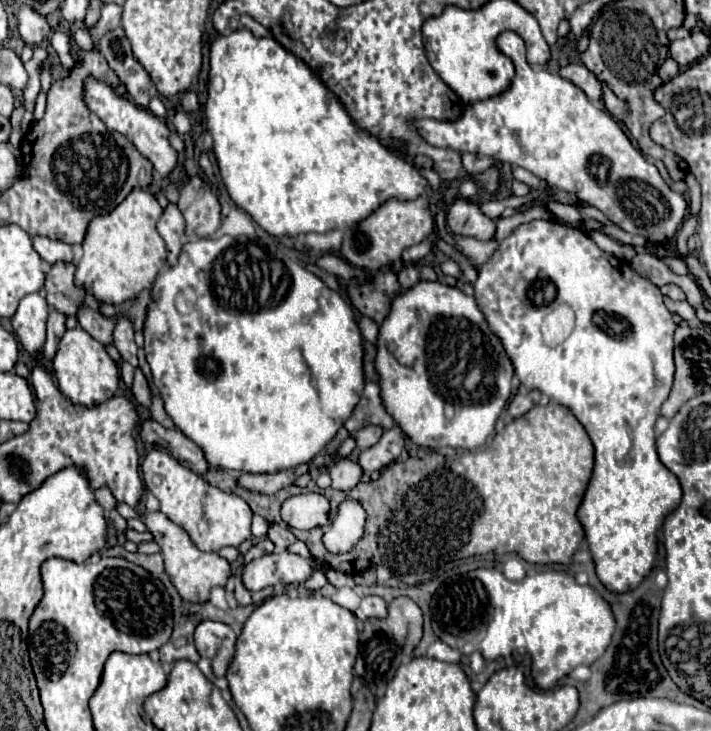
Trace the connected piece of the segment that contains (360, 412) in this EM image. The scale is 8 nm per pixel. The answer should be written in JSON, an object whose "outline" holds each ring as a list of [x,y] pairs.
{"outline":[[[372,380],[366,382],[364,392],[360,396],[360,402],[358,402],[356,410],[352,412],[352,416],[348,418],[348,422],[344,426],[346,426],[346,430],[350,434],[354,434],[356,430],[360,430],[360,428],[364,428],[368,424],[378,424],[378,426],[382,426],[386,430],[396,424],[394,418],[384,408],[384,402],[380,398],[380,386],[376,382],[372,382]]]}

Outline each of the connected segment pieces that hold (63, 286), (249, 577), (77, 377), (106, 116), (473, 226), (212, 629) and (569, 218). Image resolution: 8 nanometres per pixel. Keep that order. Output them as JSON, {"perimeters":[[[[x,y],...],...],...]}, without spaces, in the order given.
{"perimeters":[[[[60,262],[60,266],[50,266],[46,274],[46,302],[64,316],[76,316],[86,294],[74,286],[74,270],[74,264],[64,266],[64,262]]],[[[282,550],[252,560],[244,568],[242,580],[248,590],[262,590],[276,584],[304,584],[312,572],[308,558]]],[[[76,326],[74,330],[66,330],[60,340],[56,358],[54,358],[54,376],[58,380],[60,392],[76,406],[98,406],[114,396],[120,384],[120,372],[116,362],[108,356],[106,348],[96,342],[84,328]]],[[[88,78],[84,82],[84,88],[86,88],[86,104],[88,104],[88,108],[100,116],[100,120],[108,126],[108,130],[116,130],[116,132],[124,134],[128,140],[132,140],[134,146],[140,150],[140,154],[144,154],[154,164],[154,170],[162,178],[168,178],[170,172],[178,166],[178,152],[168,142],[170,130],[164,124],[164,120],[160,120],[154,114],[150,114],[148,110],[136,106],[128,98],[114,94],[114,90],[110,86],[104,86],[102,82],[96,82],[94,78]]],[[[458,198],[446,216],[446,224],[452,234],[458,236],[470,236],[476,240],[490,240],[494,236],[494,220],[484,216],[476,204],[470,200]]],[[[208,620],[196,628],[194,642],[200,656],[212,662],[214,676],[216,678],[226,676],[226,670],[234,658],[234,644],[236,644],[234,630],[222,622]]],[[[549,202],[547,208],[556,218],[569,223],[581,222],[580,212],[571,205],[560,204],[558,202]]]]}

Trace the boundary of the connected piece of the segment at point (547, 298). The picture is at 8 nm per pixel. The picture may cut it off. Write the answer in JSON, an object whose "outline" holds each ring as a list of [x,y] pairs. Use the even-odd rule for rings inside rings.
{"outline":[[[532,220],[532,222],[526,222],[526,224],[520,224],[514,228],[514,232],[504,238],[500,244],[498,244],[498,250],[490,256],[490,260],[478,268],[478,278],[474,282],[474,298],[478,302],[478,308],[482,310],[490,330],[500,338],[512,366],[514,366],[514,372],[516,376],[520,378],[522,386],[526,390],[540,390],[542,394],[546,394],[550,400],[562,404],[562,406],[568,406],[570,412],[578,418],[578,422],[586,428],[594,448],[596,448],[596,464],[594,464],[594,472],[592,472],[592,480],[588,484],[588,490],[584,494],[584,500],[578,508],[578,518],[584,526],[584,532],[586,532],[586,542],[588,542],[588,548],[594,556],[594,564],[596,564],[596,574],[598,578],[602,580],[602,584],[610,590],[616,590],[616,592],[624,592],[624,590],[632,590],[636,588],[644,576],[652,570],[654,566],[654,560],[656,560],[656,550],[658,550],[658,538],[656,538],[656,532],[660,530],[664,518],[676,510],[676,506],[680,504],[682,500],[682,488],[680,488],[680,482],[678,478],[660,462],[658,454],[656,454],[656,446],[654,446],[654,440],[656,440],[656,434],[654,434],[654,422],[656,418],[660,416],[660,406],[662,402],[668,398],[670,394],[670,388],[672,388],[672,382],[674,382],[674,358],[672,358],[672,352],[674,352],[674,330],[676,330],[676,322],[672,320],[672,314],[668,312],[668,308],[664,306],[664,298],[662,298],[662,292],[656,284],[648,282],[646,278],[642,278],[640,274],[636,274],[628,262],[600,250],[596,246],[596,242],[580,228],[572,228],[572,226],[566,226],[566,224],[560,224],[560,222],[554,222],[554,220]],[[558,304],[568,304],[574,308],[576,312],[576,328],[574,332],[568,336],[568,340],[556,348],[548,348],[542,340],[542,334],[540,334],[540,324],[544,320],[544,316],[556,308]]]}

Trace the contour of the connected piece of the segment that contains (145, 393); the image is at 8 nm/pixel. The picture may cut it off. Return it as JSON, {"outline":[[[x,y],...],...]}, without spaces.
{"outline":[[[136,368],[136,376],[134,376],[134,384],[132,384],[132,394],[134,398],[142,404],[142,406],[150,406],[152,404],[152,394],[150,394],[150,386],[146,376],[142,374],[140,368]]]}

